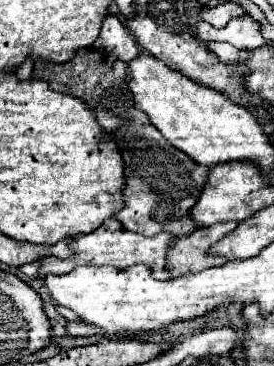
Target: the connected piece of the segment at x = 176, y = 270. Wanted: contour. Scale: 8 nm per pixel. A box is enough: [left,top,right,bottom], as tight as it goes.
[165,222,237,278]

